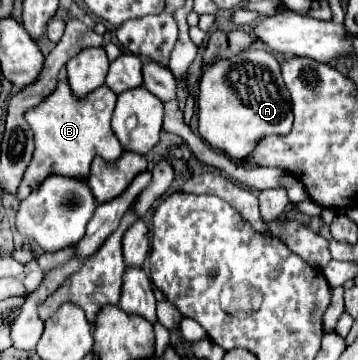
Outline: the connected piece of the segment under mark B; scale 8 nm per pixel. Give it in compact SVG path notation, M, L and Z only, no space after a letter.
M64 80L58 82L56 90L46 96L38 106L30 108L24 118L34 132L36 150L30 166L24 172L24 180L16 192L16 198L24 200L48 174L86 178L94 156L102 156L108 162L116 160L124 150L120 148L120 142L110 128L114 104L116 94L106 84L102 88L92 90L86 98L76 98L70 92L70 84Z

